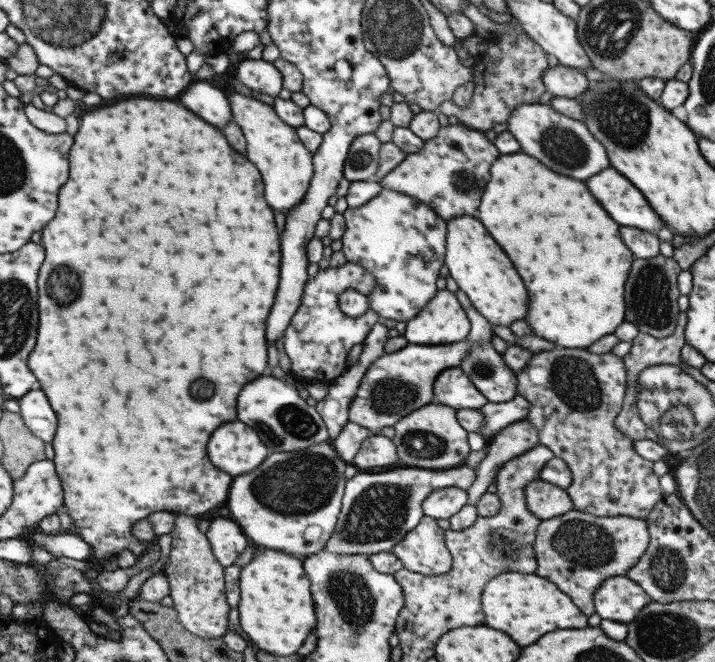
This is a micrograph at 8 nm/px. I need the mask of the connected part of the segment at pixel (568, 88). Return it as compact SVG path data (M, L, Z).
M559 62L554 68L544 70L542 82L545 84L546 90L554 97L576 99L587 91L591 82L582 71L562 65Z

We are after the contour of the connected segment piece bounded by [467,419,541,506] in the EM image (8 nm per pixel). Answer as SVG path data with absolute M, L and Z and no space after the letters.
M526 419L504 428L487 444L488 454L476 468L476 479L468 489L469 504L477 506L482 494L495 482L500 467L541 445L538 432Z

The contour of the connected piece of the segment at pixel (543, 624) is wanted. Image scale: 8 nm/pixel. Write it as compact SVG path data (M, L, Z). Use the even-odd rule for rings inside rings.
M510 571L508 574L496 575L488 584L482 594L482 608L486 614L484 624L502 630L514 638L520 646L534 644L546 632L558 628L586 628L588 616L580 612L578 606L560 592L550 580L538 576L536 573L526 574Z

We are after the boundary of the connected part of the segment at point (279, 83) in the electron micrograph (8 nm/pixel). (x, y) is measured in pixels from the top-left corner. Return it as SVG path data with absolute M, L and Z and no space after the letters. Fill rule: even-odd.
M246 59L239 65L236 78L250 90L273 97L278 97L278 94L282 92L284 79L272 63L264 59Z

